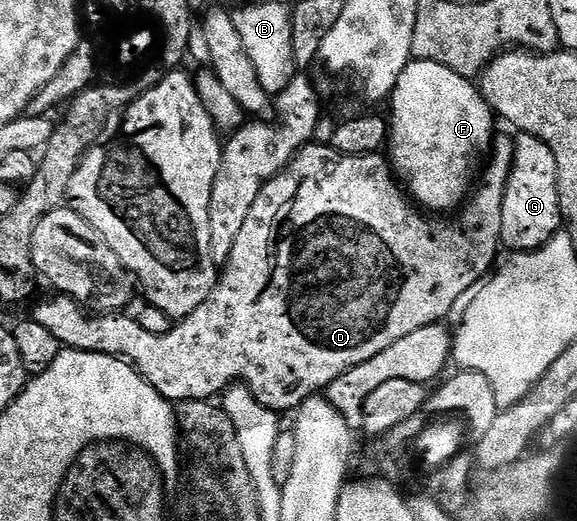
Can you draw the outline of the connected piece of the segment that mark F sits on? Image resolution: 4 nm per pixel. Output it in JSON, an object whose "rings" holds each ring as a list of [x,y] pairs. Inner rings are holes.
{"rings":[[[415,59],[409,61],[408,66],[402,71],[402,75],[398,75],[398,83],[390,98],[390,104],[392,104],[392,117],[390,116],[392,157],[390,156],[390,164],[395,176],[399,178],[403,188],[410,194],[411,200],[425,210],[455,210],[469,196],[474,185],[474,178],[477,176],[486,154],[491,150],[494,140],[494,132],[492,133],[494,114],[488,106],[488,102],[485,101],[483,92],[477,86],[475,89],[472,85],[475,84],[469,78],[450,71],[450,67],[442,67],[442,63],[430,63]]]}

